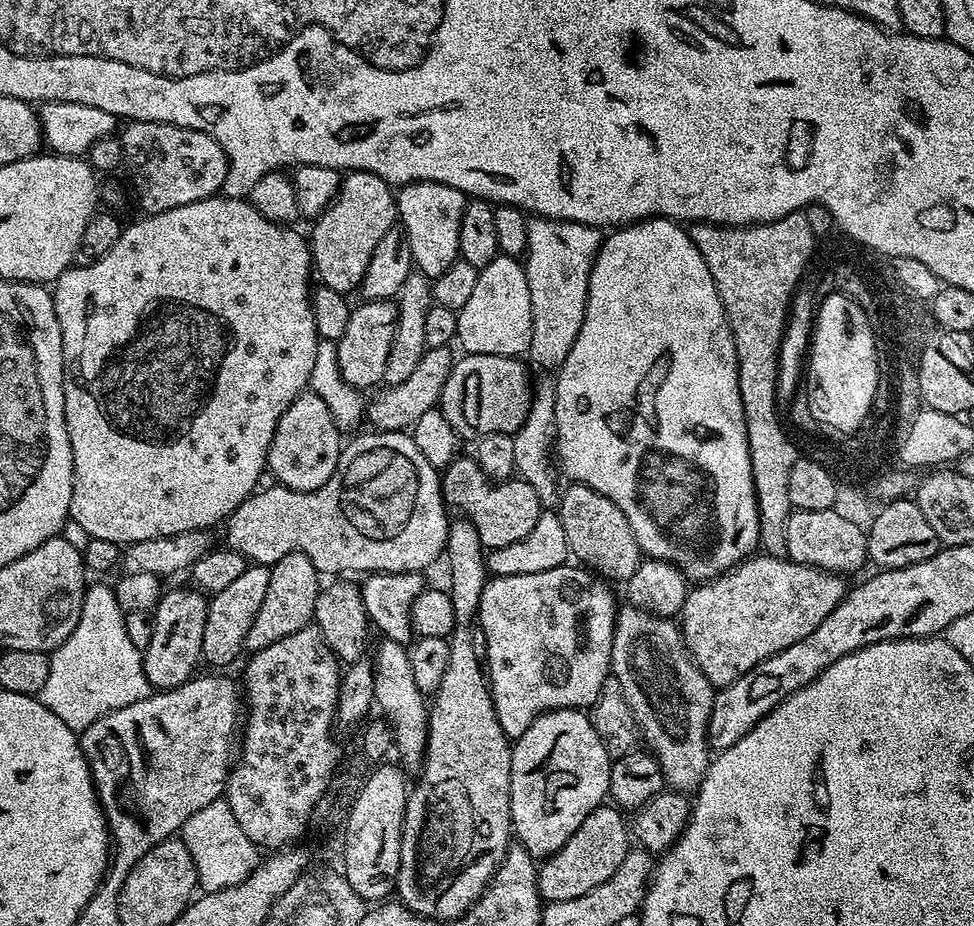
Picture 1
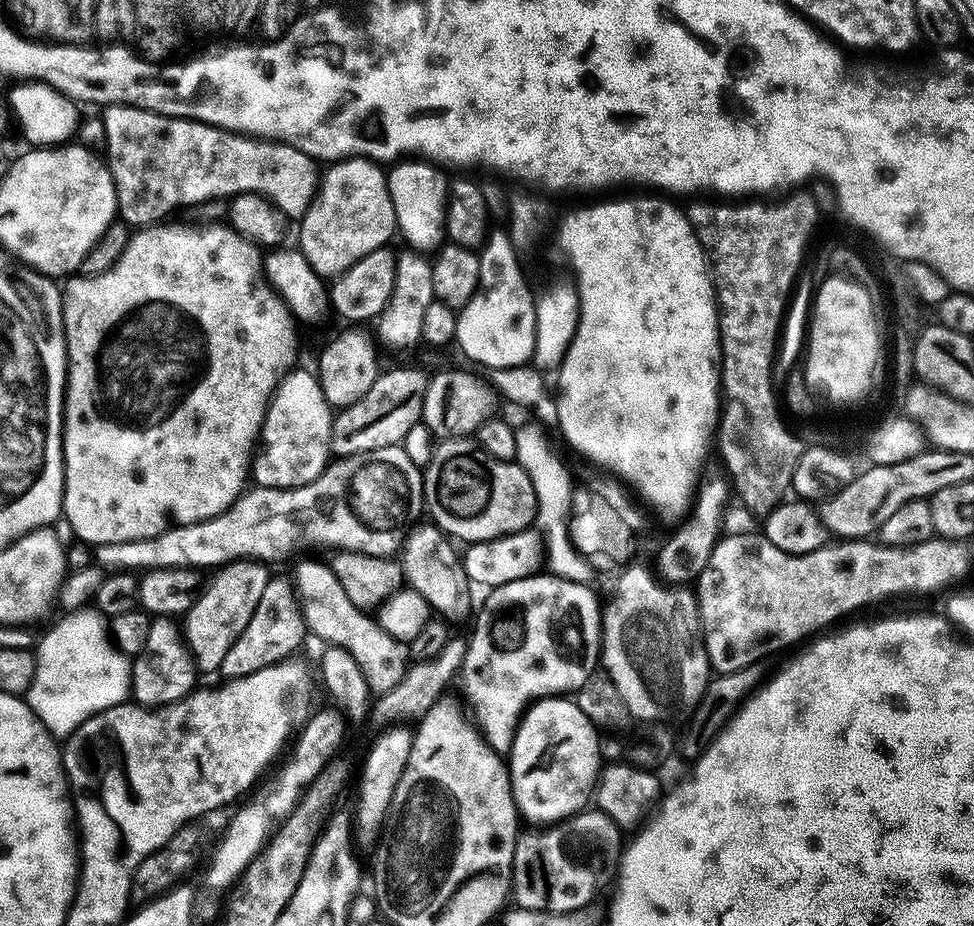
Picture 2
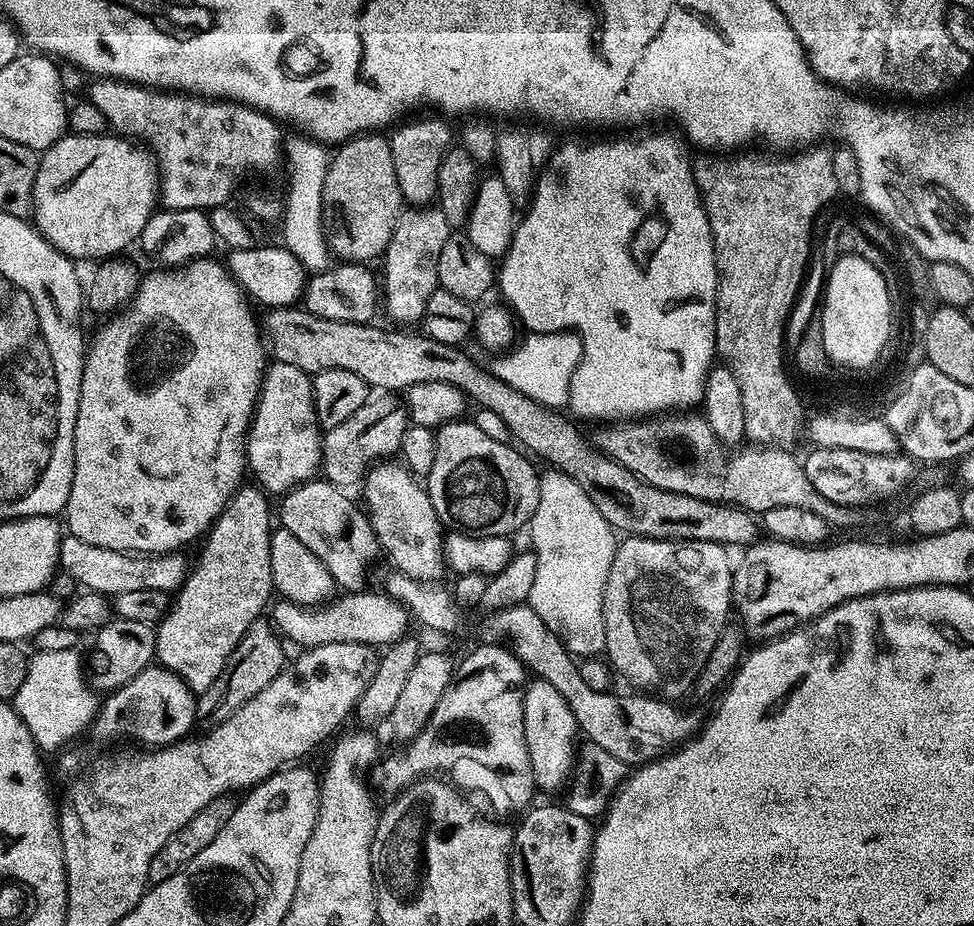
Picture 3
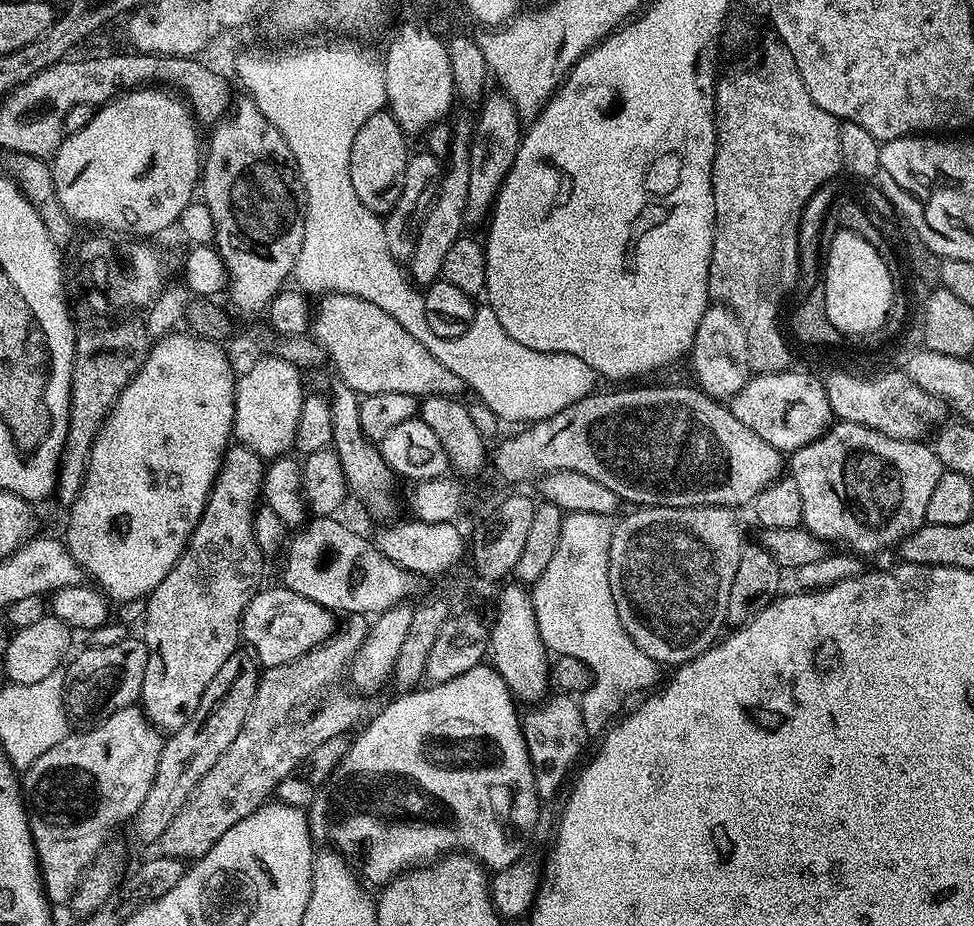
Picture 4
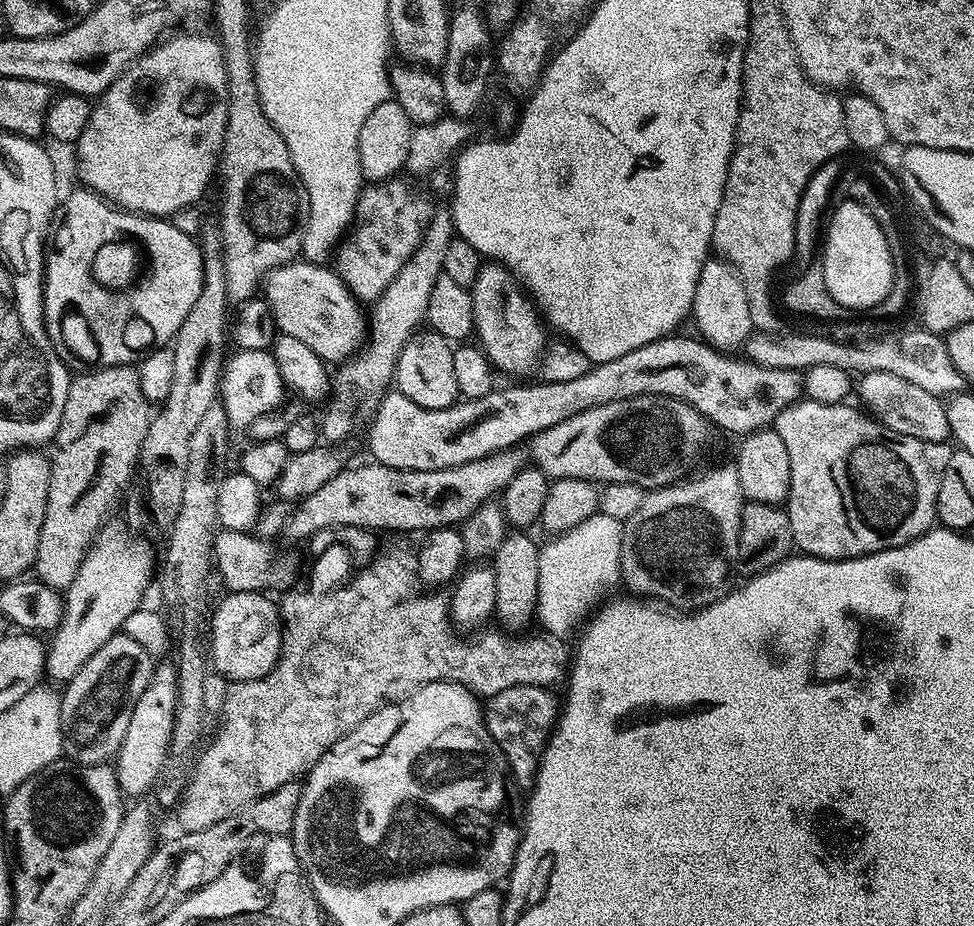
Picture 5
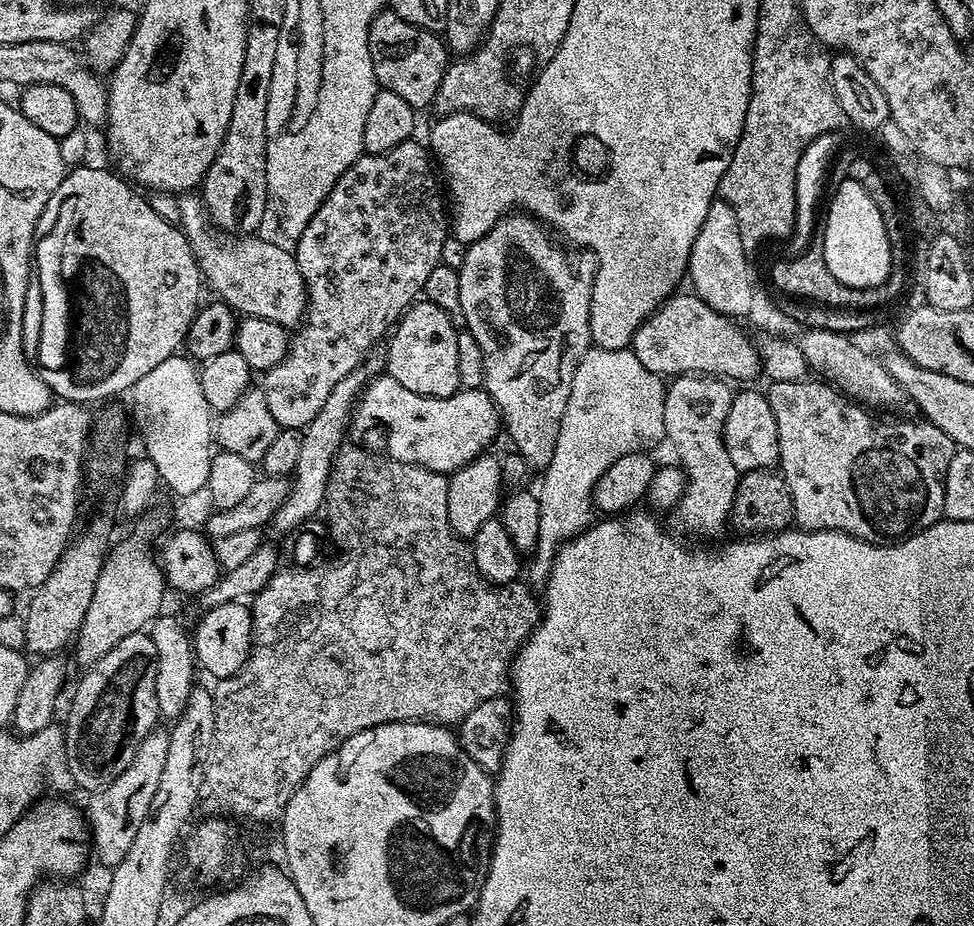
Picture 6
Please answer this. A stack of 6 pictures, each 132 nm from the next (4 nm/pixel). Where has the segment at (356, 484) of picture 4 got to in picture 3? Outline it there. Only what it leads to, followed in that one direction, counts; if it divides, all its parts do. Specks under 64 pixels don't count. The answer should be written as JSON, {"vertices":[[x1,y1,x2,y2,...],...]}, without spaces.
{"vertices":[[376,462,364,473,363,488,364,500,362,499,362,507,368,514,368,521,374,530,383,555,386,554,392,559,391,567,415,580,439,581,441,579,440,575,446,572,442,525,428,497,427,487,413,473,409,472,403,463]]}

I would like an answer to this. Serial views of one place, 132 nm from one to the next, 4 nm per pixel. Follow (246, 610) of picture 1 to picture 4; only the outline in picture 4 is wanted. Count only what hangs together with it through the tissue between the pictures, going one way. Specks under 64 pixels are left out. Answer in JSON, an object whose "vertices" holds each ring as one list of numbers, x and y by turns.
{"vertices":[[236,442,224,453,216,484,204,507,204,513,192,532,184,553,176,565,158,582,158,586,146,598,144,608,144,633,142,639,148,647,146,674,142,674,142,690,139,707,144,709,148,721,161,733,171,734,186,726,186,722,198,710,206,686,214,682,214,674,222,670,222,662,233,656,241,643,240,620,246,606,255,598,262,587,264,556,262,546,252,529,254,509,262,496,265,461,254,450]]}

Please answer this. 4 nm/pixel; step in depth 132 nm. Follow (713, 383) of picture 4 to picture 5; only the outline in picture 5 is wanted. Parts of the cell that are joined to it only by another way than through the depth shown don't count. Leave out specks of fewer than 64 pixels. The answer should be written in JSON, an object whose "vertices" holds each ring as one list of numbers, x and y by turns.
{"vertices":[[720,258,704,261,698,286,694,290,690,316,693,321,696,319,695,331,717,350,732,350,728,348,736,348,739,344,741,347,753,335,750,302,746,302,746,290,731,264]]}

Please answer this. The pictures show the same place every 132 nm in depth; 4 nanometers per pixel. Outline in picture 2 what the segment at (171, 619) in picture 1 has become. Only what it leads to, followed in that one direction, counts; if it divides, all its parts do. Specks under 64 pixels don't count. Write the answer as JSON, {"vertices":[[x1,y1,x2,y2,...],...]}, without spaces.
{"vertices":[[161,614,152,620,150,638,146,638,146,648,135,657,131,665,131,699,148,710,160,710,165,706,171,706,183,700,197,687,198,669,192,661,192,654,188,651,178,624,167,620,166,616]]}

